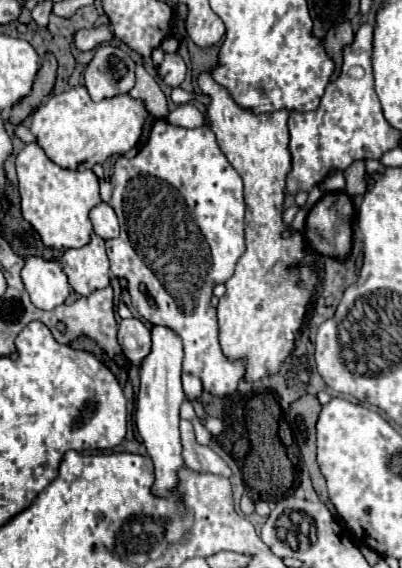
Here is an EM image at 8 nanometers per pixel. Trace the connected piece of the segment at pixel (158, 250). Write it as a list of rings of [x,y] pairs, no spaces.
[[[157,119],[149,131],[145,145],[133,159],[119,157],[111,175],[113,197],[109,205],[115,209],[121,225],[117,239],[105,241],[113,275],[127,279],[127,291],[139,315],[151,325],[167,325],[183,339],[183,371],[201,378],[207,392],[224,397],[235,393],[247,363],[227,361],[219,345],[217,311],[211,305],[215,283],[225,283],[233,275],[237,259],[245,251],[245,203],[243,181],[221,153],[209,127],[185,129]]]

